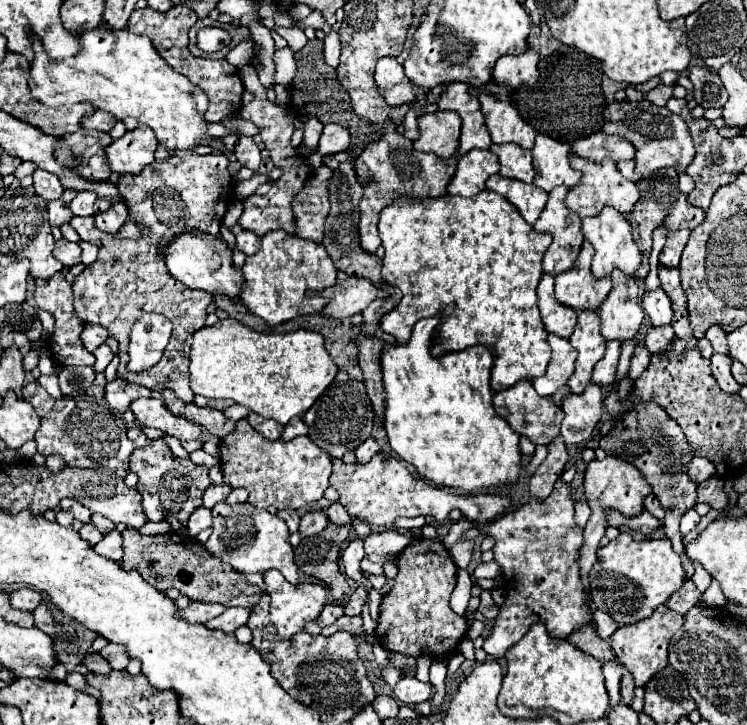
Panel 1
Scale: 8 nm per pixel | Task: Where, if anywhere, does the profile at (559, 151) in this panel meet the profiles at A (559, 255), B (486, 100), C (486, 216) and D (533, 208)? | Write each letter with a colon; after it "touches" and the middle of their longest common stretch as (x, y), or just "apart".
A: touches (558, 185)
B: touches (533, 141)
C: apart
D: touches (539, 187)

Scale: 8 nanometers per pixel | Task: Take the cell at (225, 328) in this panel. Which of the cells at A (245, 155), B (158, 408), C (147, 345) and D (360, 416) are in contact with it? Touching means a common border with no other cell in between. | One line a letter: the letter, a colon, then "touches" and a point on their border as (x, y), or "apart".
A: apart
B: apart
C: apart
D: touches (321, 393)

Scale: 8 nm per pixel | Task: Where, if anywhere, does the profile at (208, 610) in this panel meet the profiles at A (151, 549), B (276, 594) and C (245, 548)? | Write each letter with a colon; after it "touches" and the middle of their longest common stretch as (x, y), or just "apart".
A: touches (210, 602)
B: apart
C: apart

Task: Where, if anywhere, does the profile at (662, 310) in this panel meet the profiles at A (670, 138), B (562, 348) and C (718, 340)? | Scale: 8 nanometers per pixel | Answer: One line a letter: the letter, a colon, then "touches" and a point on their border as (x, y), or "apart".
A: apart
B: apart
C: apart

